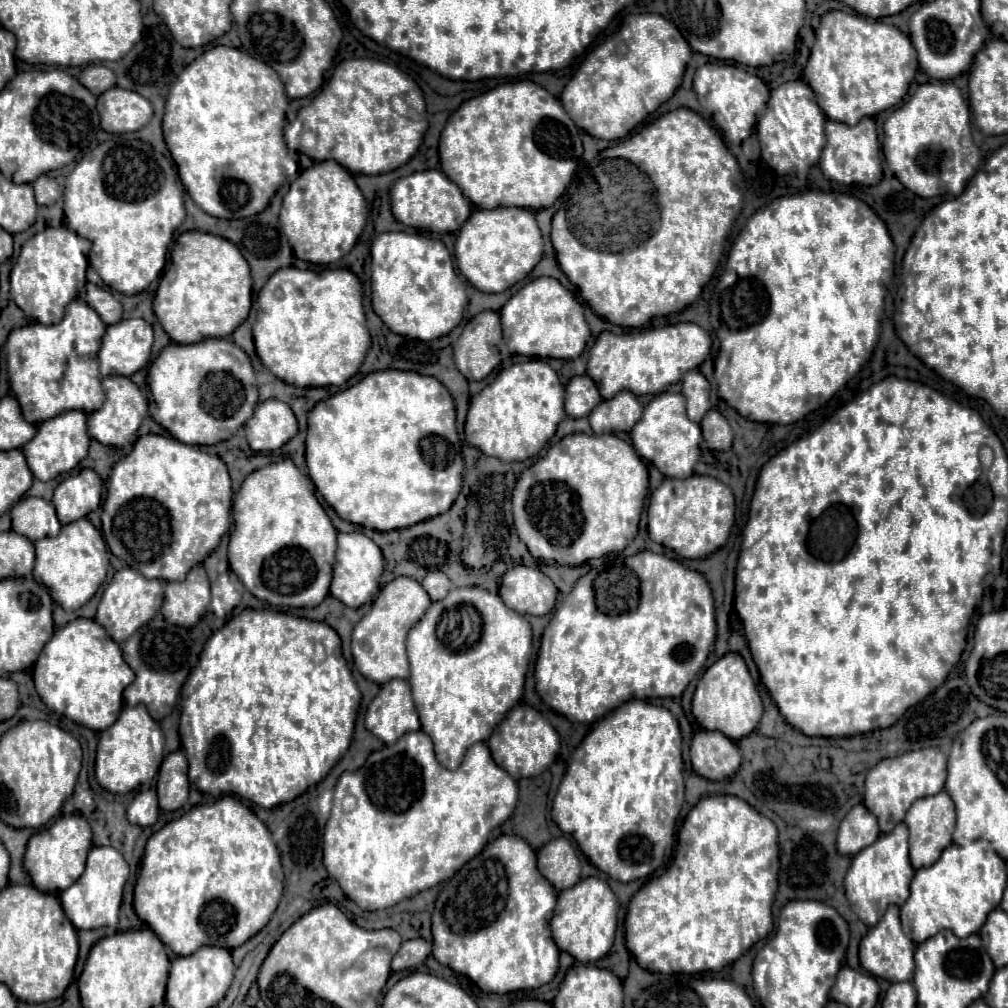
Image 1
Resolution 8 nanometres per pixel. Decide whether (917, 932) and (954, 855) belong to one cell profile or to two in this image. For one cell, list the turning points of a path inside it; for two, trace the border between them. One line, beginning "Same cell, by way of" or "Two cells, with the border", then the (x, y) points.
Same cell, by way of (917, 887)

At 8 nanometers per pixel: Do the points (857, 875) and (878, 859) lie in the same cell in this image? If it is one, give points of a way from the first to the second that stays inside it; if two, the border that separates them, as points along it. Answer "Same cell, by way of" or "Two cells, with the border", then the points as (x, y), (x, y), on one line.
Same cell, by way of (875, 870)

